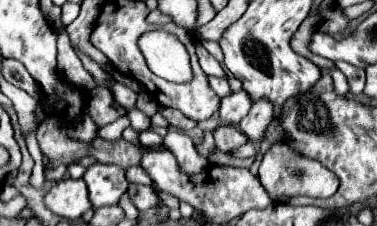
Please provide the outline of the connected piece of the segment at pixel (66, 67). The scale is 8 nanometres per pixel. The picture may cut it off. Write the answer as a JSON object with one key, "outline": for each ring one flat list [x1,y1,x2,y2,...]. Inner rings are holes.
{"outline":[[61,28,57,34,59,34,57,38,59,38,59,72,61,72,61,76,65,76,65,80,71,80,71,84,85,88,87,92,93,90,97,84,95,84,93,76,83,68,81,60,75,56,69,32,65,28]]}

